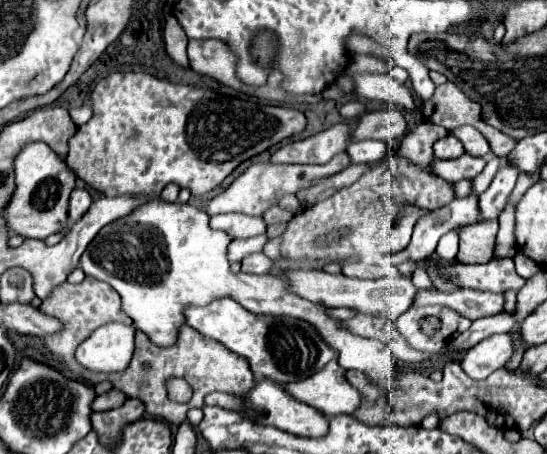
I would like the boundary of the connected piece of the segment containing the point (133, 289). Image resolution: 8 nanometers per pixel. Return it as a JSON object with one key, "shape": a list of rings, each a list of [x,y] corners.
{"shape":[[[160,198],[150,200],[148,204],[142,204],[132,216],[124,216],[108,226],[104,226],[96,238],[88,244],[86,252],[80,258],[80,268],[86,276],[92,276],[96,280],[108,282],[124,300],[124,312],[134,320],[134,328],[144,332],[154,344],[168,346],[172,340],[176,340],[176,328],[184,324],[184,308],[188,304],[200,304],[206,306],[218,298],[232,296],[238,304],[242,304],[246,310],[256,314],[270,314],[270,316],[292,316],[300,320],[308,320],[310,324],[316,324],[316,330],[332,344],[332,348],[338,350],[338,362],[346,370],[362,370],[366,376],[370,376],[372,382],[392,388],[392,376],[394,376],[394,356],[386,344],[380,340],[368,340],[360,336],[352,336],[350,332],[340,332],[336,328],[338,320],[332,320],[326,316],[326,308],[322,304],[312,304],[300,296],[292,296],[288,288],[284,288],[284,280],[280,280],[274,274],[256,276],[256,274],[244,274],[244,272],[232,272],[228,262],[228,244],[232,238],[222,230],[212,230],[208,226],[208,216],[194,208],[192,204],[180,204],[180,202],[164,202]]]}

